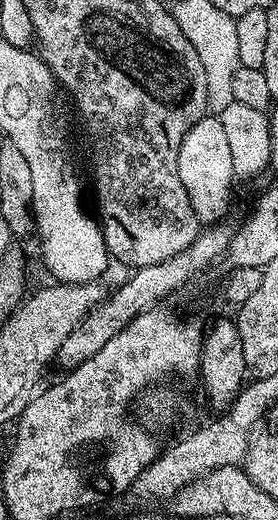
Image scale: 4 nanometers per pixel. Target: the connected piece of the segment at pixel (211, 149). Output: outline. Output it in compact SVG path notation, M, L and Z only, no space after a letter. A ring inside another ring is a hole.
M218 116L202 117L193 127L189 127L189 135L181 143L181 151L177 159L177 171L181 175L181 183L189 195L189 203L197 211L197 219L207 227L222 222L231 205L231 181L236 180L233 171L233 158L229 152L229 143L225 131L221 127Z

